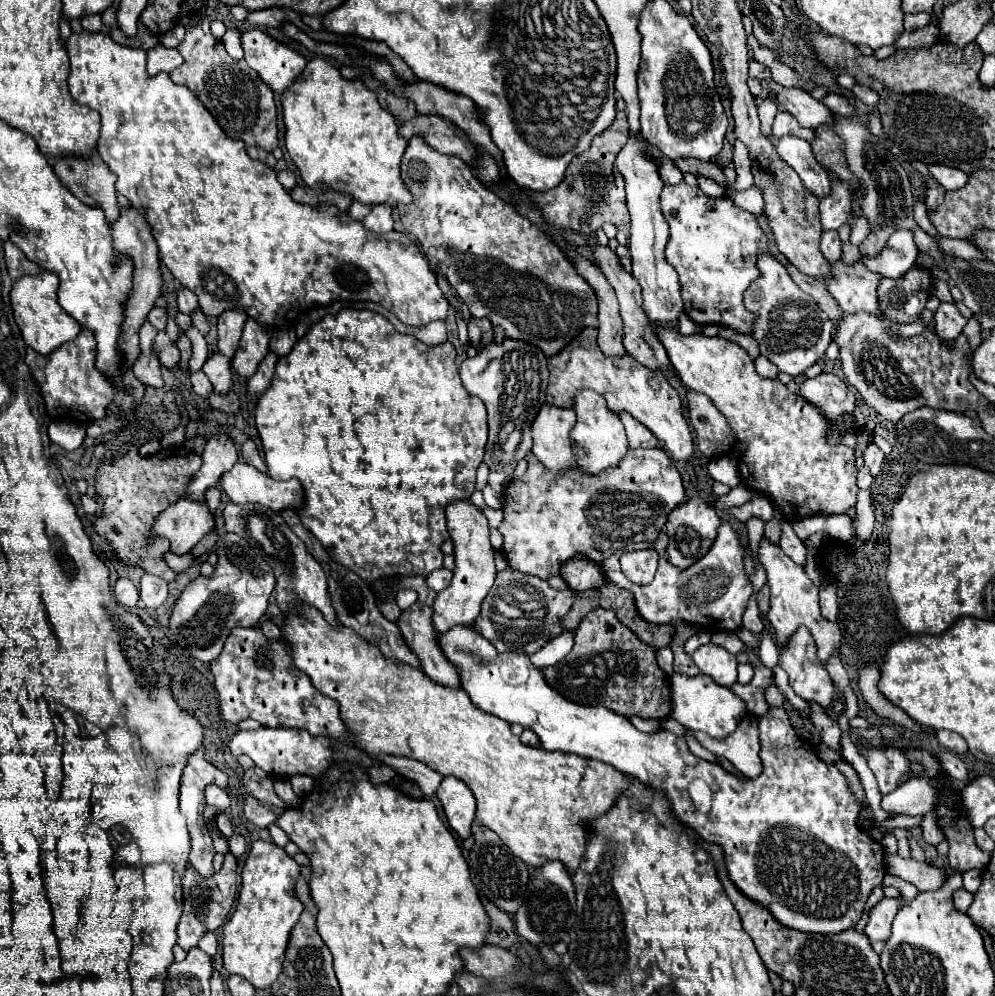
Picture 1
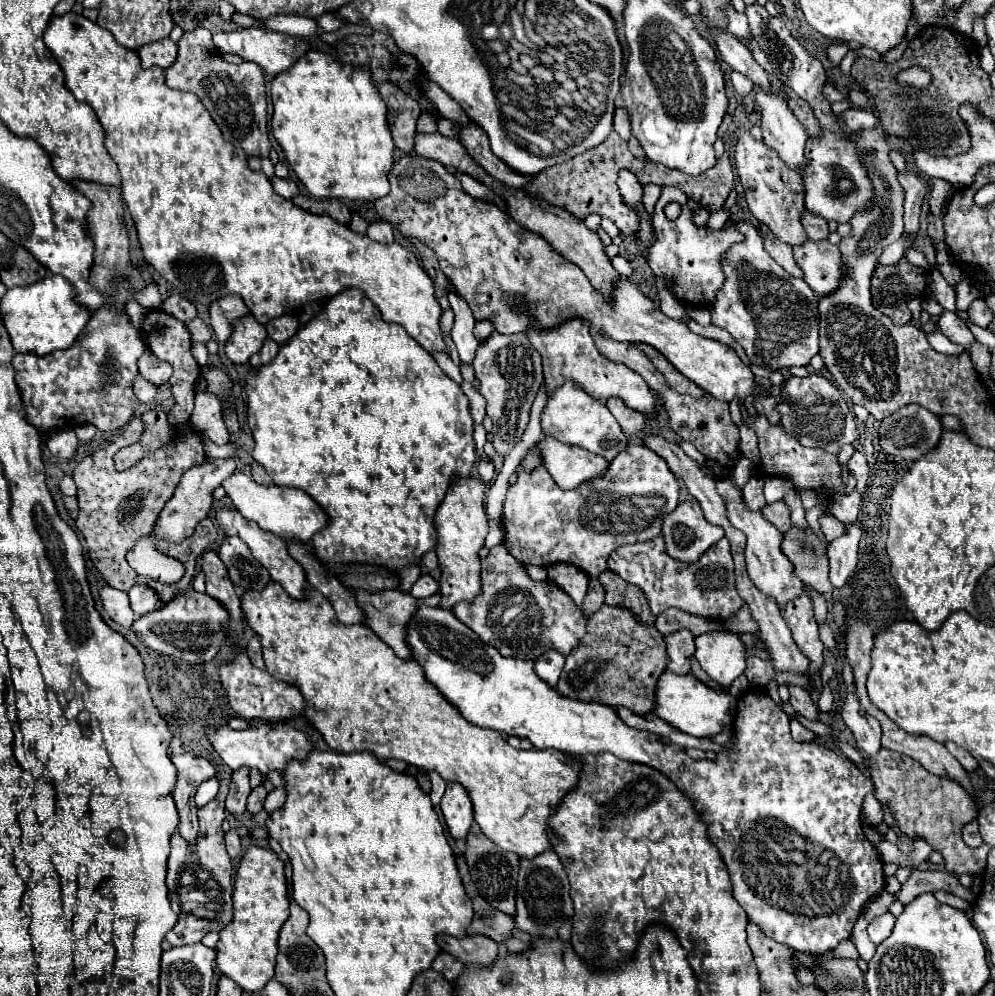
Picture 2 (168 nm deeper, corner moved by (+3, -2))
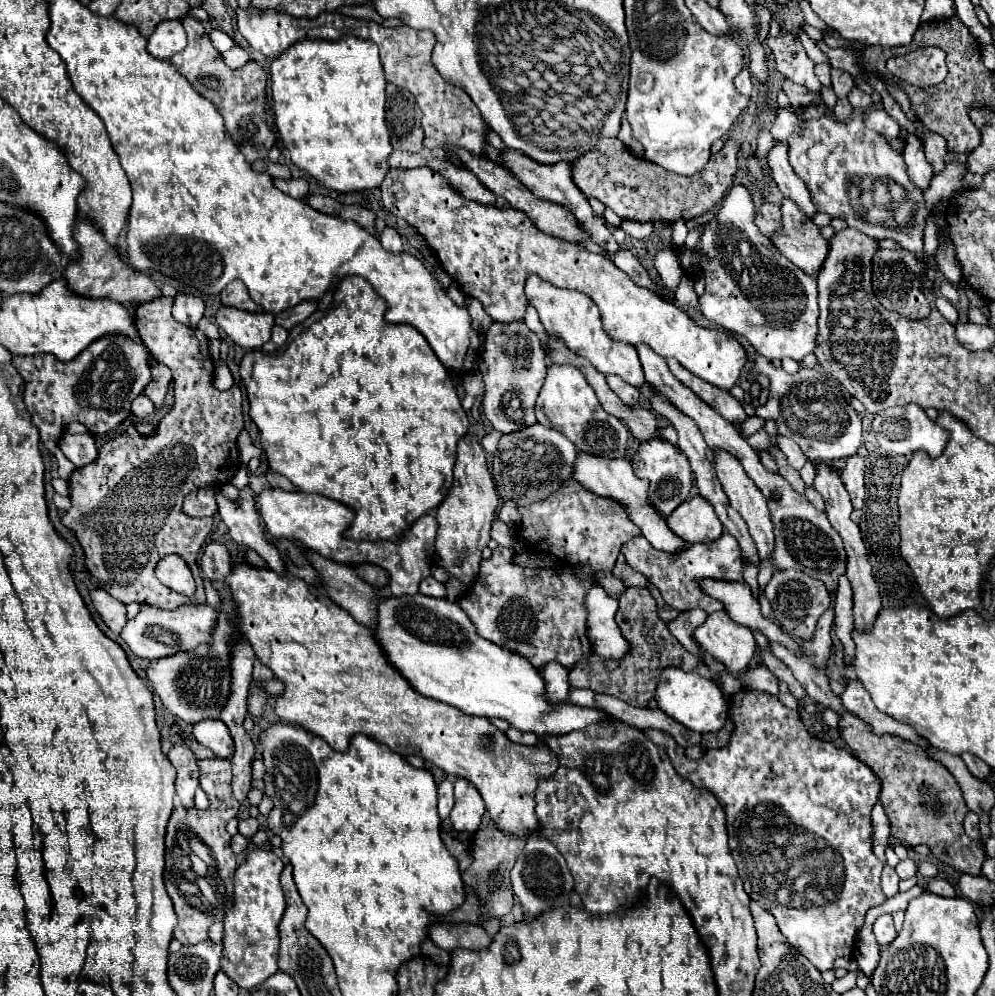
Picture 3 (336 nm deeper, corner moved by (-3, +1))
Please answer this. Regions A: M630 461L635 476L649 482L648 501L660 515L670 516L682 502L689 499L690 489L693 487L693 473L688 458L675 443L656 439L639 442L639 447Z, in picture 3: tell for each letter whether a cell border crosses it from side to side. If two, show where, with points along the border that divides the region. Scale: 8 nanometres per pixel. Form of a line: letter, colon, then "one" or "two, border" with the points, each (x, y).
A: one

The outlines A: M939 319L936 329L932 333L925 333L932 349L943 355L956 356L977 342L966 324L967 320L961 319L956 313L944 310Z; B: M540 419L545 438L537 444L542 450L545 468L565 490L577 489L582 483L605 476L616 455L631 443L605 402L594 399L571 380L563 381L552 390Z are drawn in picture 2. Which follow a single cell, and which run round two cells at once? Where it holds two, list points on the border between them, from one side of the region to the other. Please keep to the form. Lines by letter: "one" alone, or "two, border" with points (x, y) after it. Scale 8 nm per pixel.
A: two, border (937, 326), (952, 342), (959, 344), (965, 349)
B: two, border (545, 438), (552, 436), (561, 442), (581, 446), (610, 462)

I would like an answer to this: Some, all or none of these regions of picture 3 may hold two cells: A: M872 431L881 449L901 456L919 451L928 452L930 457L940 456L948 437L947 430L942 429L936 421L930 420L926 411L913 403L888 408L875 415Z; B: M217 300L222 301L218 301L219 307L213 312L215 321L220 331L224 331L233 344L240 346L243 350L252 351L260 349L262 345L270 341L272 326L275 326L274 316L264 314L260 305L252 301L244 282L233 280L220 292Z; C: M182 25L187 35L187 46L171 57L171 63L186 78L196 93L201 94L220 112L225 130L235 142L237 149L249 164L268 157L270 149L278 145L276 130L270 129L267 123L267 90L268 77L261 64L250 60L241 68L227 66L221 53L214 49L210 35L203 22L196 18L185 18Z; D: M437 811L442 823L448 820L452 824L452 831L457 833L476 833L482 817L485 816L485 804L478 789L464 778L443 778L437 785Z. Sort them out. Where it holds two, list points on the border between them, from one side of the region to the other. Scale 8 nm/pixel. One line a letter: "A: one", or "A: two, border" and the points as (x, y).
A: one
B: two, border (219, 306), (228, 305), (247, 311), (262, 311)
C: one
D: two, border (453, 780), (453, 805), (449, 811), (448, 819)

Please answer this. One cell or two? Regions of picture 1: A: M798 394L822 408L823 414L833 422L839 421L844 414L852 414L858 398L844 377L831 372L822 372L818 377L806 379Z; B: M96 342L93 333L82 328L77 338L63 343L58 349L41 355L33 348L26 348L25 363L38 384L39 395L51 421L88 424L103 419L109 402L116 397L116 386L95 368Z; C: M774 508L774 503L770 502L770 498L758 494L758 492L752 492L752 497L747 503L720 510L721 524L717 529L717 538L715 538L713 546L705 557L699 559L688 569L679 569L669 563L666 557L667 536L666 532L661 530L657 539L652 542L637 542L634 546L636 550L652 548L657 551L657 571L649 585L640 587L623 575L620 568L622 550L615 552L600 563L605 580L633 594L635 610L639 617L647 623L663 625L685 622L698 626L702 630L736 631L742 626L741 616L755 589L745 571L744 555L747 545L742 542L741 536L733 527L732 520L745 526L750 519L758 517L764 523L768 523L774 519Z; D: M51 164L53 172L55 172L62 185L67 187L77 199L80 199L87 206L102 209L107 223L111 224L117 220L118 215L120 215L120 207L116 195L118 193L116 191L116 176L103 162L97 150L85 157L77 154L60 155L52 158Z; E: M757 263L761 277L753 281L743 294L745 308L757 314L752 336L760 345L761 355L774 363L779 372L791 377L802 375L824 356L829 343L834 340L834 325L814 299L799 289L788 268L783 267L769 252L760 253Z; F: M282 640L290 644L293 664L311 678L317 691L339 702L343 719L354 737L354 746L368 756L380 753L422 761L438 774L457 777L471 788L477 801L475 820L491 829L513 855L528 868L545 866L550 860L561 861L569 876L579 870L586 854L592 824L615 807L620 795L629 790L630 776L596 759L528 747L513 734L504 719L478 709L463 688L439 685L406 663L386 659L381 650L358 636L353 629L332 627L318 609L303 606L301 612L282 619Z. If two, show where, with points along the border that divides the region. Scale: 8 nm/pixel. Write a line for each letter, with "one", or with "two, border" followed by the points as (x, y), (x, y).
A: one
B: one
C: one
D: one
E: one
F: one

